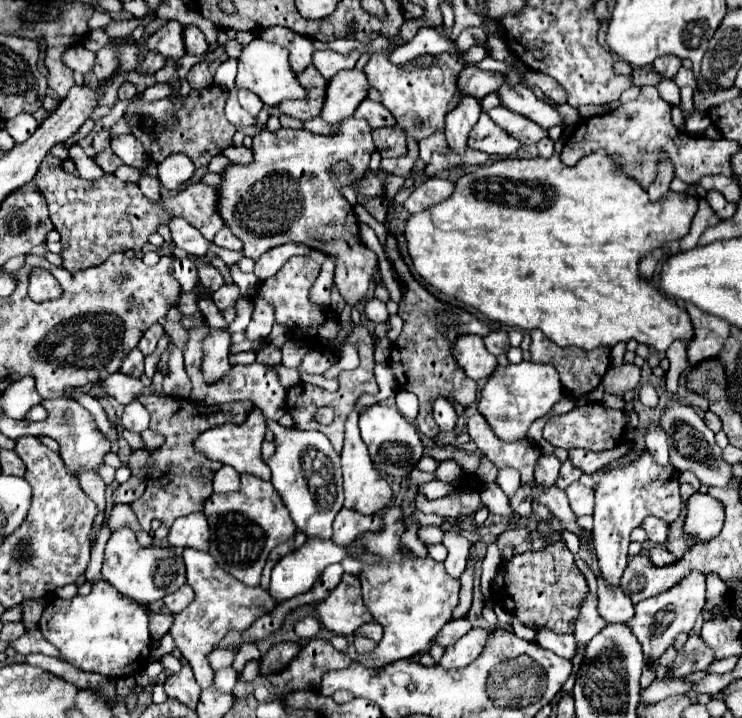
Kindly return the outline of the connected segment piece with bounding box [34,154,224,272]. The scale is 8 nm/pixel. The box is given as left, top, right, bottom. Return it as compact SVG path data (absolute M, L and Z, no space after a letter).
M48 154L34 178L40 194L46 198L50 208L50 220L62 236L62 258L64 268L70 272L86 270L102 264L110 254L124 252L128 248L142 250L150 234L162 224L170 224L172 218L184 218L188 224L200 230L208 240L224 226L216 210L216 188L206 184L188 184L174 196L160 198L158 202L148 200L140 188L132 182L122 182L114 174L104 174L98 180L84 180L62 168L60 158Z

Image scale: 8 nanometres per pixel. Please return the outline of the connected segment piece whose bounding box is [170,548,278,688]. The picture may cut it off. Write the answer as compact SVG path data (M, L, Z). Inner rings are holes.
M192 548L184 550L184 564L186 564L186 582L194 588L196 598L194 602L184 608L184 612L174 614L174 624L170 628L170 634L180 648L186 662L190 662L194 670L194 678L198 680L200 688L208 688L214 678L214 670L208 666L206 656L212 652L212 648L226 636L228 630L246 630L250 624L272 612L278 604L272 600L272 594L260 586L248 588L246 584L240 584L232 574L224 572L208 552L196 552Z

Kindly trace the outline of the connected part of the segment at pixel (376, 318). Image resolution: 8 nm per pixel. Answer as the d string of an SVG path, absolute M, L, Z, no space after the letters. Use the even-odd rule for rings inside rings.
M372 298L372 300L366 304L366 316L368 316L368 320L372 320L372 322L386 322L386 320L388 320L386 304L380 302L378 298Z

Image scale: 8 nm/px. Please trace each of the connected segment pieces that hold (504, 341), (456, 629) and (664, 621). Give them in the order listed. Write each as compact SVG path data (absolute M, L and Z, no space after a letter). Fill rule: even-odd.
M496 330L496 332L490 332L486 338L484 338L484 344L488 348L490 354L494 356L500 356L500 354L506 354L510 344L508 344L508 334L504 330Z
M450 620L440 632L438 632L438 636L436 636L436 642L440 644L440 646L452 646L452 644L456 644L468 630L470 630L472 626L470 626L470 622L468 620Z
M688 572L688 576L684 576L684 580L680 580L680 584L676 584L672 590L664 592L662 596L654 596L636 604L636 614L626 624L632 628L632 634L642 644L646 662L658 660L660 654L674 642L676 634L692 630L696 616L702 612L706 604L704 594L706 594L704 576L700 576L700 572Z

